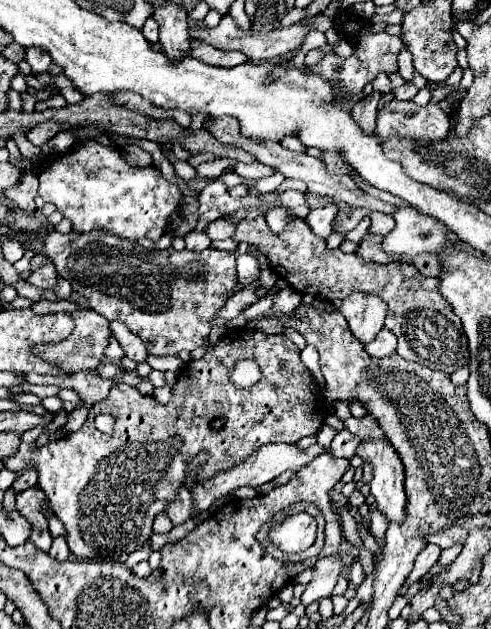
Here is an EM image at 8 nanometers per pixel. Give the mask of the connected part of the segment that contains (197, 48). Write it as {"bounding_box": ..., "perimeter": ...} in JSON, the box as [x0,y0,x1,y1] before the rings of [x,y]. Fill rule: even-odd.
{"bounding_box":[191,40,247,68],"perimeter":[[[201,40],[191,42],[191,56],[209,66],[223,66],[223,68],[231,68],[231,66],[239,66],[239,64],[247,62],[247,58],[241,52],[217,50],[211,44],[205,44]]]}

